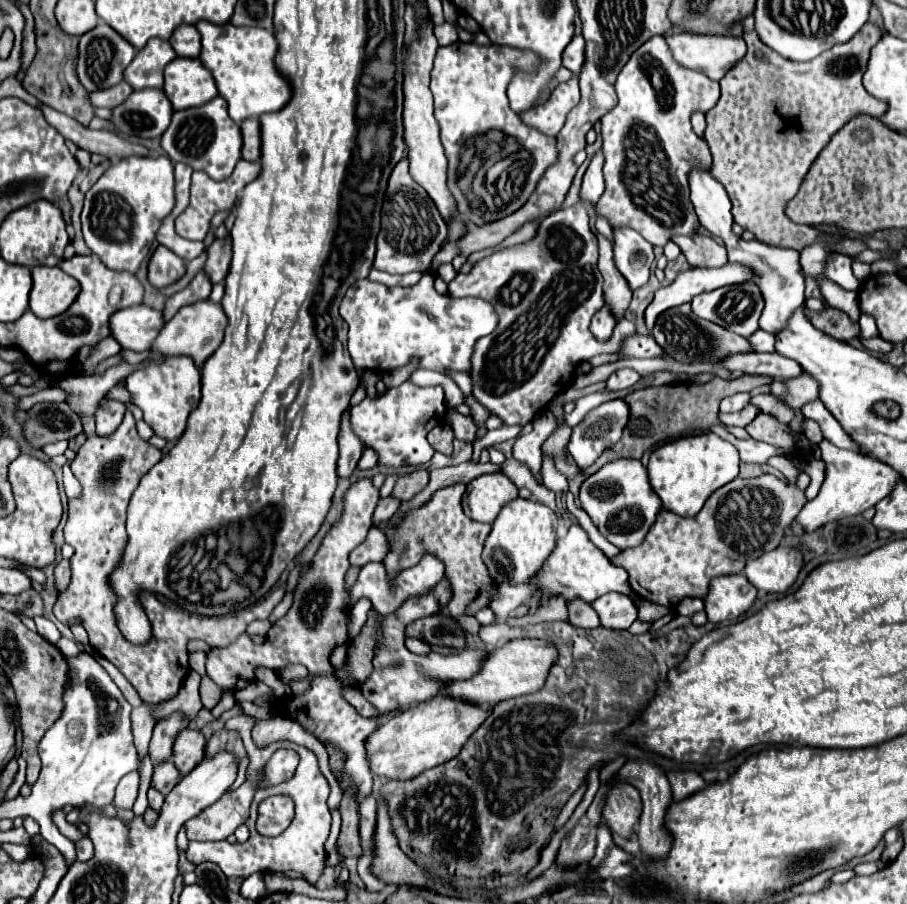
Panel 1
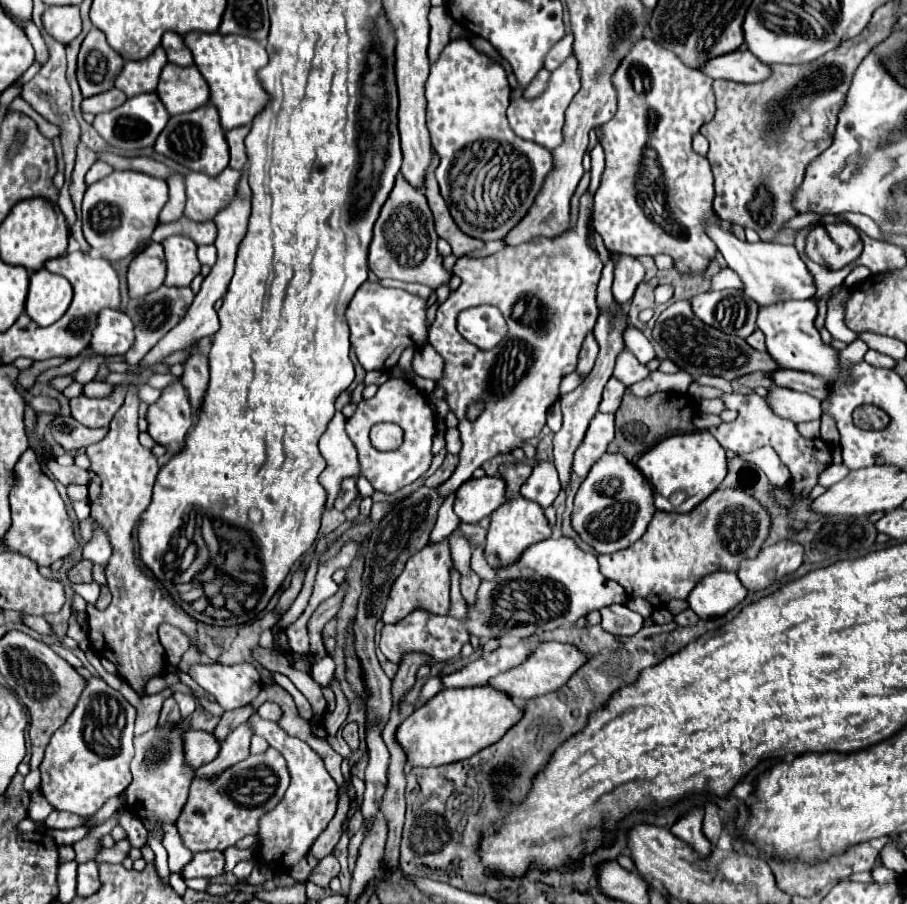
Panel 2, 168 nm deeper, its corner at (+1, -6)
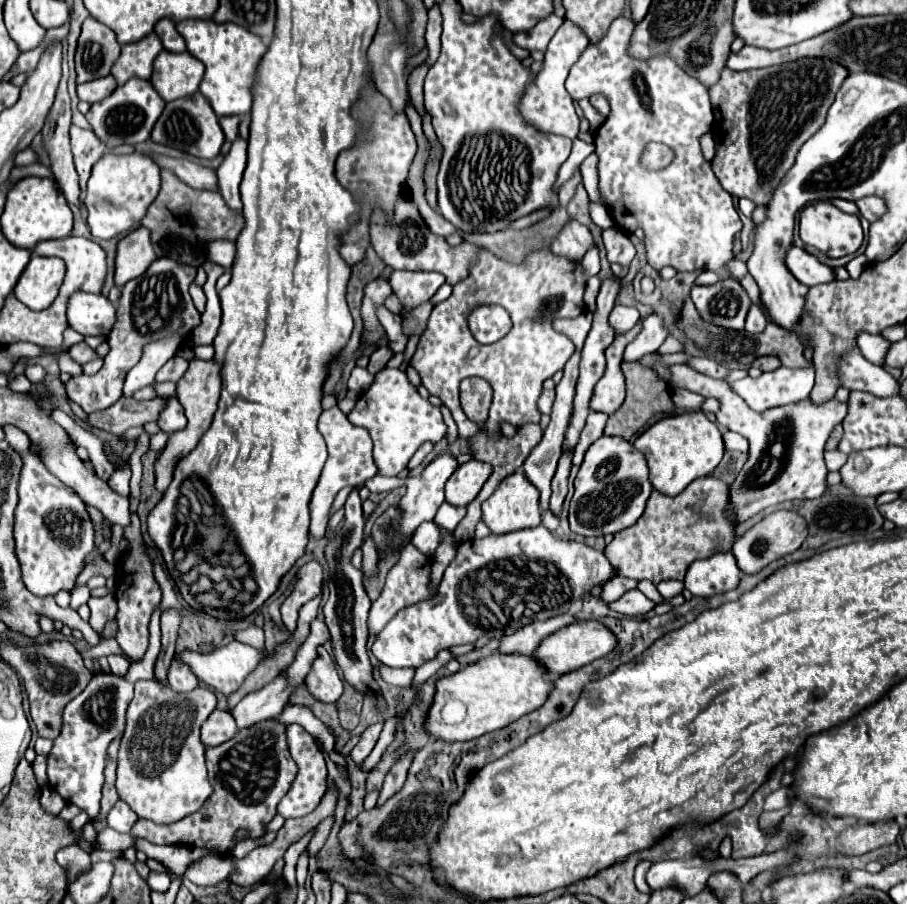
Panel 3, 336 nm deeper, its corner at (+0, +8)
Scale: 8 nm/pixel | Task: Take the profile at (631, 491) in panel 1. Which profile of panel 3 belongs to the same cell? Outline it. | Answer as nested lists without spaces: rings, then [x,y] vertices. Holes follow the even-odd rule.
[[[620,436],[598,438],[584,456],[580,472],[574,480],[574,496],[570,502],[570,530],[580,536],[616,534],[638,522],[652,492],[648,480],[646,456]]]

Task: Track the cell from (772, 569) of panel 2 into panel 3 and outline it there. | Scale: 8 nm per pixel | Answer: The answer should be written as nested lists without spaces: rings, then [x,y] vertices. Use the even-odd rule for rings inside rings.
[[[776,510],[768,516],[764,516],[758,524],[754,524],[746,534],[738,536],[732,544],[732,554],[736,556],[738,568],[746,574],[758,574],[764,566],[768,566],[770,562],[796,552],[802,542],[808,536],[808,528],[806,528],[806,520],[792,510]]]

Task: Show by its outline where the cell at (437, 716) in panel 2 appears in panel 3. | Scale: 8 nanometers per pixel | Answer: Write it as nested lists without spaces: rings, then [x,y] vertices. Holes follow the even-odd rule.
[[[490,654],[436,682],[436,696],[428,712],[426,730],[444,742],[474,740],[538,710],[552,688],[554,682],[548,678],[546,668],[532,656]]]

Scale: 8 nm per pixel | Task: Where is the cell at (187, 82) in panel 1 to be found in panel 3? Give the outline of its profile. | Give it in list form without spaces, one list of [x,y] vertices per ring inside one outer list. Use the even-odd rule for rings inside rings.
[[[162,50],[152,66],[150,82],[154,90],[166,100],[186,98],[198,90],[198,84],[204,76],[204,66],[190,56],[190,52],[174,54]]]

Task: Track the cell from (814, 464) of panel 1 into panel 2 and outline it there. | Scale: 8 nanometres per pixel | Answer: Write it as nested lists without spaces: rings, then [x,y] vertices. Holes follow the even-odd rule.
[[[831,464],[829,468],[825,468],[825,470],[819,474],[819,484],[821,484],[821,486],[825,486],[825,488],[829,488],[831,484],[835,484],[835,482],[843,480],[843,478],[847,476],[847,472],[849,472],[849,468],[847,468],[845,464],[841,464],[841,466]]]

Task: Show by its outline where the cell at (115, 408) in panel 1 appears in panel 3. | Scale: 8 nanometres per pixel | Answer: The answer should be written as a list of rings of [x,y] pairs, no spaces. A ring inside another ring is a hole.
[[[164,256],[154,260],[148,272],[130,280],[122,288],[122,296],[116,308],[116,324],[112,326],[112,332],[108,334],[110,352],[106,354],[102,368],[94,376],[70,378],[70,382],[66,384],[68,398],[76,402],[88,414],[104,410],[122,396],[124,378],[132,370],[132,366],[140,362],[142,348],[146,344],[160,340],[160,336],[168,338],[174,332],[182,334],[184,340],[188,340],[192,330],[200,324],[200,314],[194,308],[192,298],[188,294],[188,286],[192,284],[194,276],[196,276],[196,266],[182,264],[174,258]]]

